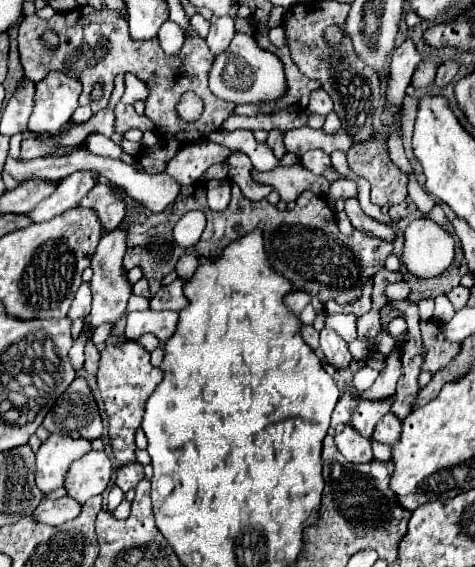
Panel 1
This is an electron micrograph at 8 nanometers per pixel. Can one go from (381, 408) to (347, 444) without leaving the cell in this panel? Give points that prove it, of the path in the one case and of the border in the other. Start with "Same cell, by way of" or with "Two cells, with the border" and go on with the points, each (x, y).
Two cells, with the border (350, 424), (358, 433), (361, 433), (361, 436), (371, 437)

